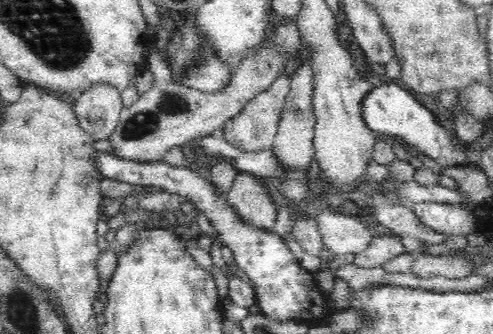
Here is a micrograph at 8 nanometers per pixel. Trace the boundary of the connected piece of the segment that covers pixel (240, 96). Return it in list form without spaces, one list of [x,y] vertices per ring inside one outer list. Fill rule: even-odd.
[[[294,23],[274,26],[265,42],[248,56],[242,58],[232,70],[228,85],[212,93],[204,93],[186,87],[172,80],[165,57],[158,49],[148,57],[149,70],[152,71],[152,87],[140,95],[140,99],[123,109],[114,131],[109,137],[113,155],[136,161],[161,161],[161,155],[173,145],[181,146],[190,139],[208,136],[218,131],[228,118],[236,117],[248,101],[255,95],[266,91],[286,67],[300,57],[302,39]]]

